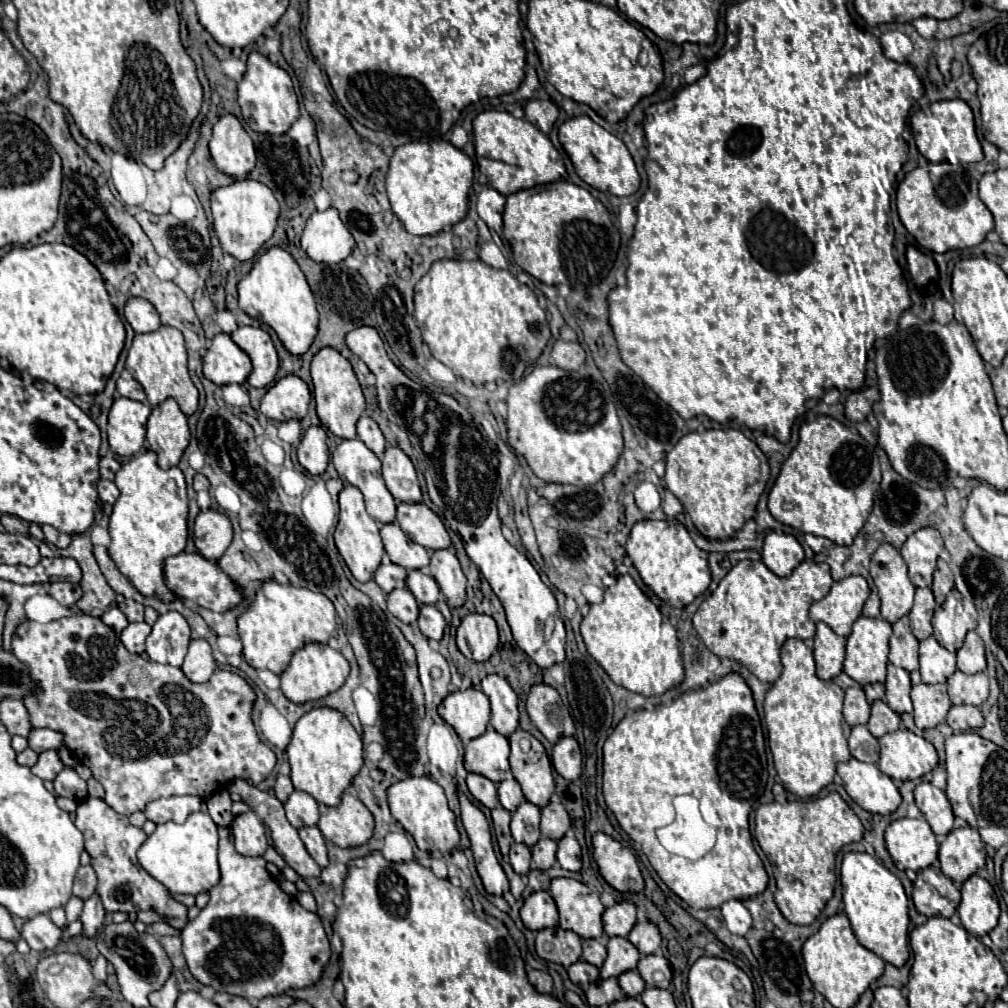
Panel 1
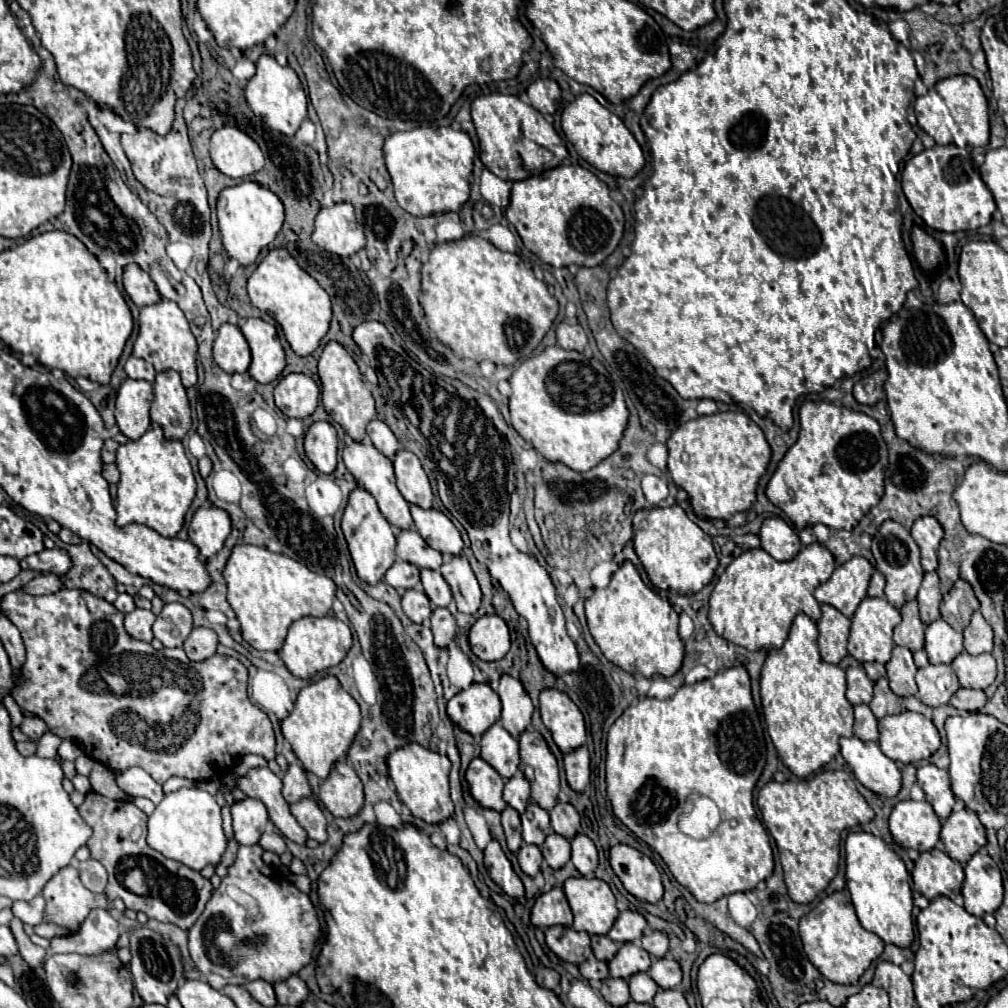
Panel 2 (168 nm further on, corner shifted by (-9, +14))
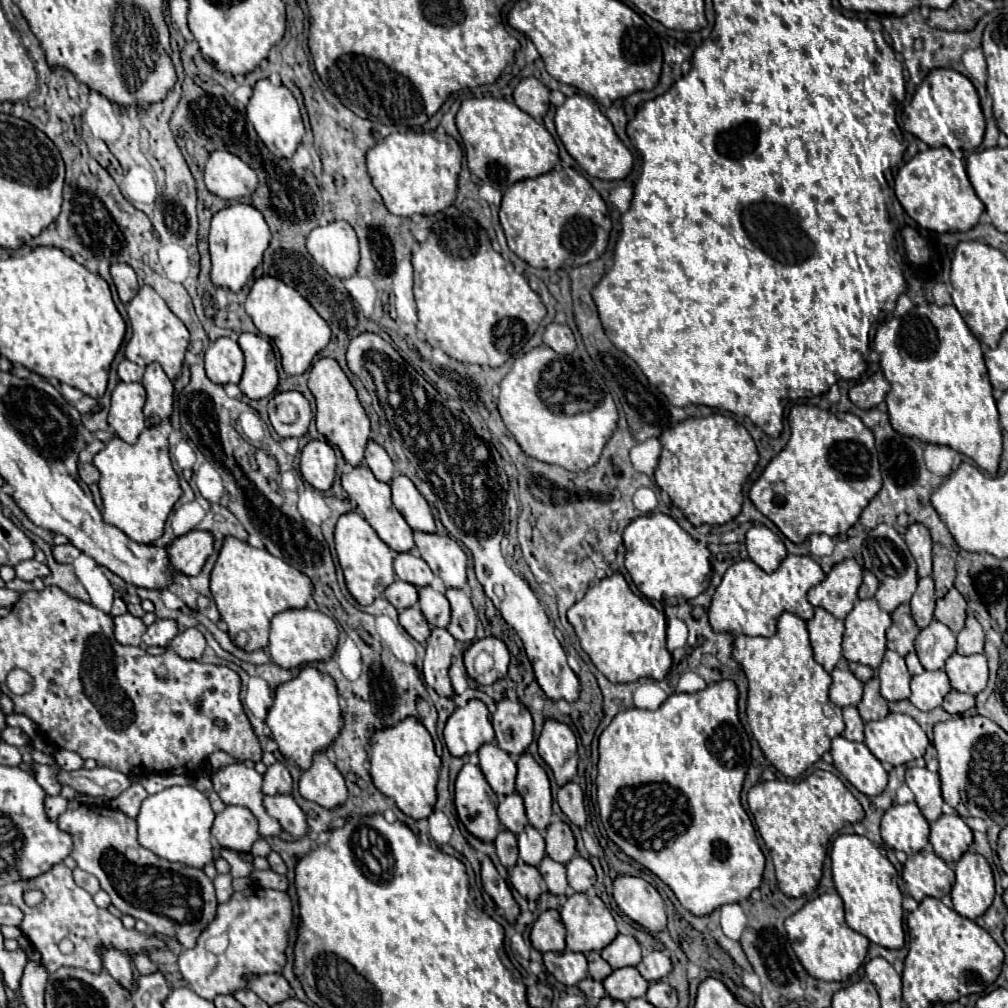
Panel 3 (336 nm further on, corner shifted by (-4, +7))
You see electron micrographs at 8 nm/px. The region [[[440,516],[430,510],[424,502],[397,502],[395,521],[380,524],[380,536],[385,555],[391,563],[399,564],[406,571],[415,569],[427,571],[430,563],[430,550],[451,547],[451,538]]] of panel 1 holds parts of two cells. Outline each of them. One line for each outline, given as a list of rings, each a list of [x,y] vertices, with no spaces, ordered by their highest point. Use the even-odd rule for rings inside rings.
[[[397,502],[395,521],[406,536],[423,548],[437,551],[451,547],[450,535],[440,516],[424,502]]]
[[[398,522],[381,523],[380,536],[385,555],[391,563],[399,564],[406,571],[415,569],[427,571],[430,563],[430,550],[406,536],[402,528],[399,528]]]

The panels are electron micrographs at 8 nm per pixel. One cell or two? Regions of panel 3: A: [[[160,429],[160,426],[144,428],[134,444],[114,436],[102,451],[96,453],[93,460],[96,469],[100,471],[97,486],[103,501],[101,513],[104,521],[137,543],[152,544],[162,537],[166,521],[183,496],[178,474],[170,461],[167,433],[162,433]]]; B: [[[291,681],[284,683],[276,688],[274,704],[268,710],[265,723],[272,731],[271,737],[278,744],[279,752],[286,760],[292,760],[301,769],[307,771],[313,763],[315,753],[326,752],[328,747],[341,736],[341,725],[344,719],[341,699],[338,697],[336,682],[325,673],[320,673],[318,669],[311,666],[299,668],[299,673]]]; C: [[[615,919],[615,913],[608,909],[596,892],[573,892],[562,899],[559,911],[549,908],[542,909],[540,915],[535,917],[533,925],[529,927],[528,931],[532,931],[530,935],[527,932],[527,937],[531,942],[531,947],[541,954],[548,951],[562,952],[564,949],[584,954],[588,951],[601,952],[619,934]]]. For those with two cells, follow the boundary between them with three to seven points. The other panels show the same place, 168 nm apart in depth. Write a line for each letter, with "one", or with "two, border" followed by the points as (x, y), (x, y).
A: one
B: one
C: two, border (559, 911), (561, 922), (565, 928), (564, 942), (567, 948)

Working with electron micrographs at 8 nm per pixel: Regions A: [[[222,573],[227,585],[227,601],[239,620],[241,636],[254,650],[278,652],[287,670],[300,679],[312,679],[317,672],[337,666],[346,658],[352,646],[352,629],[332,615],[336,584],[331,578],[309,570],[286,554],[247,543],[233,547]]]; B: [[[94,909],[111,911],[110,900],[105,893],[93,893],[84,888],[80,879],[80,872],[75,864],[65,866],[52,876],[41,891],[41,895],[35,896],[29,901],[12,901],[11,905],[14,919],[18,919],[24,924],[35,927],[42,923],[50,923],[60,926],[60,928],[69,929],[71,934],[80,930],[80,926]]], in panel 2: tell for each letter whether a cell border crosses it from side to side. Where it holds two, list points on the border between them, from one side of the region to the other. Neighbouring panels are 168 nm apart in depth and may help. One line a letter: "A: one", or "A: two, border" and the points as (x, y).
A: two, border (331, 615), (305, 615), (296, 619), (286, 629), (286, 636), (278, 651)
B: two, border (39, 895), (45, 902), (45, 909), (42, 912), (42, 920), (44, 922)

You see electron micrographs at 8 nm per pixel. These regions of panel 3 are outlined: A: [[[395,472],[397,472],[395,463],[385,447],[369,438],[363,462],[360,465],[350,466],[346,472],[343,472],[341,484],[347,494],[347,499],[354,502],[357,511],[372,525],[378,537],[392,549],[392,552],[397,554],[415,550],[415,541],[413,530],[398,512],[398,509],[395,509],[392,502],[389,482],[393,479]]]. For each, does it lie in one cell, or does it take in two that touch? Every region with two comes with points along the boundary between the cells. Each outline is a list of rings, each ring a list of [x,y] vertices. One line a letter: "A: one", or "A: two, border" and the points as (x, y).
A: two, border (362, 462), (379, 480), (388, 483)

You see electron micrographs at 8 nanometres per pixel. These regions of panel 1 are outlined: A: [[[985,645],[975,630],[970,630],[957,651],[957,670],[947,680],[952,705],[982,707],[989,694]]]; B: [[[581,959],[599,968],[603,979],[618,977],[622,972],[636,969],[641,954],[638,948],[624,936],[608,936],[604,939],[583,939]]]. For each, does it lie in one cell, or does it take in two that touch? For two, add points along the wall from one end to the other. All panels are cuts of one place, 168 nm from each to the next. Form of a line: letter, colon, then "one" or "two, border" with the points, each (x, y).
A: two, border (957, 669), (966, 673), (985, 672)
B: two, border (604, 939), (606, 957), (599, 969)

